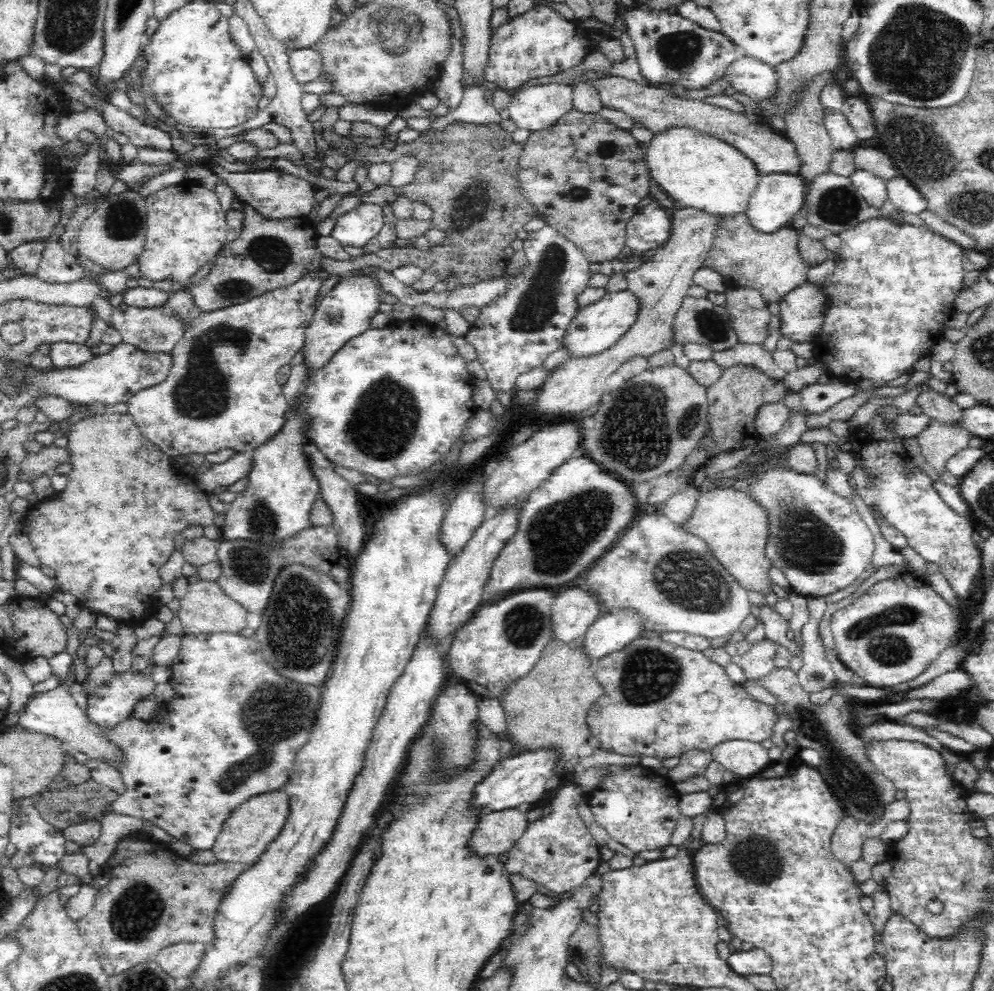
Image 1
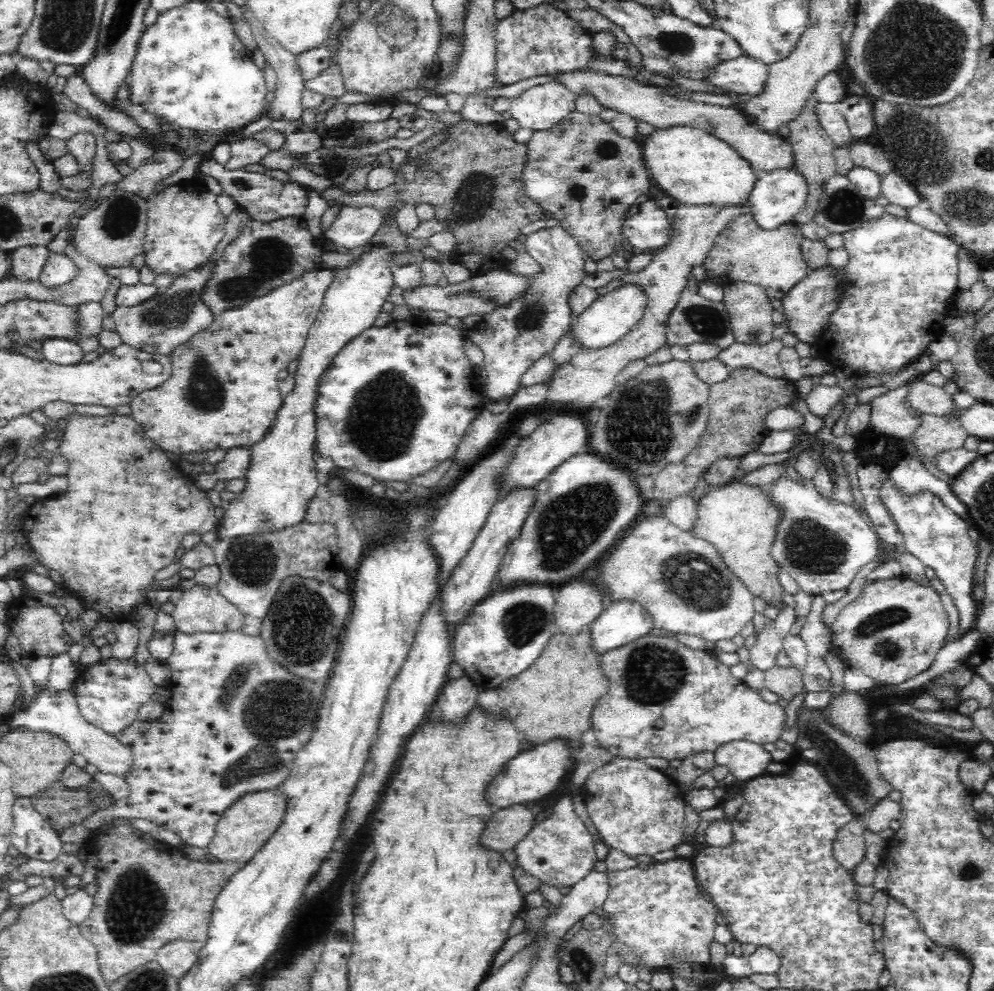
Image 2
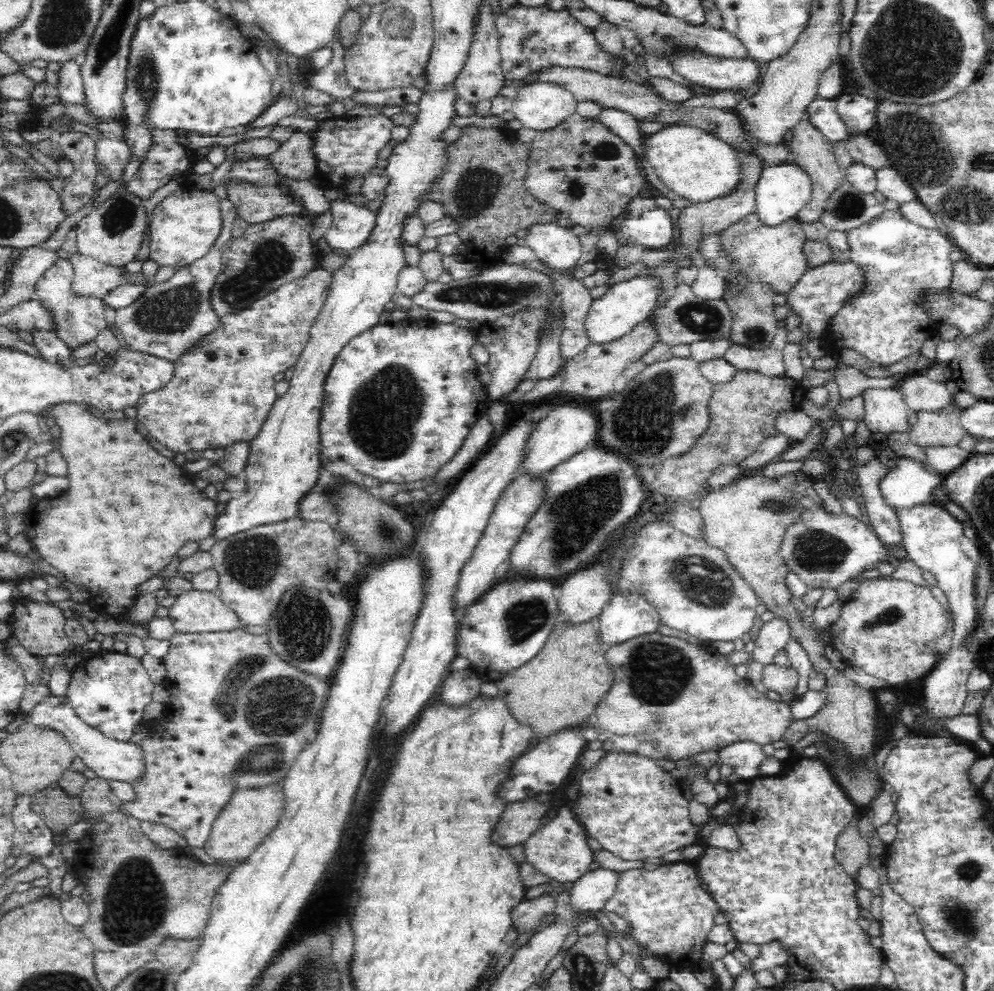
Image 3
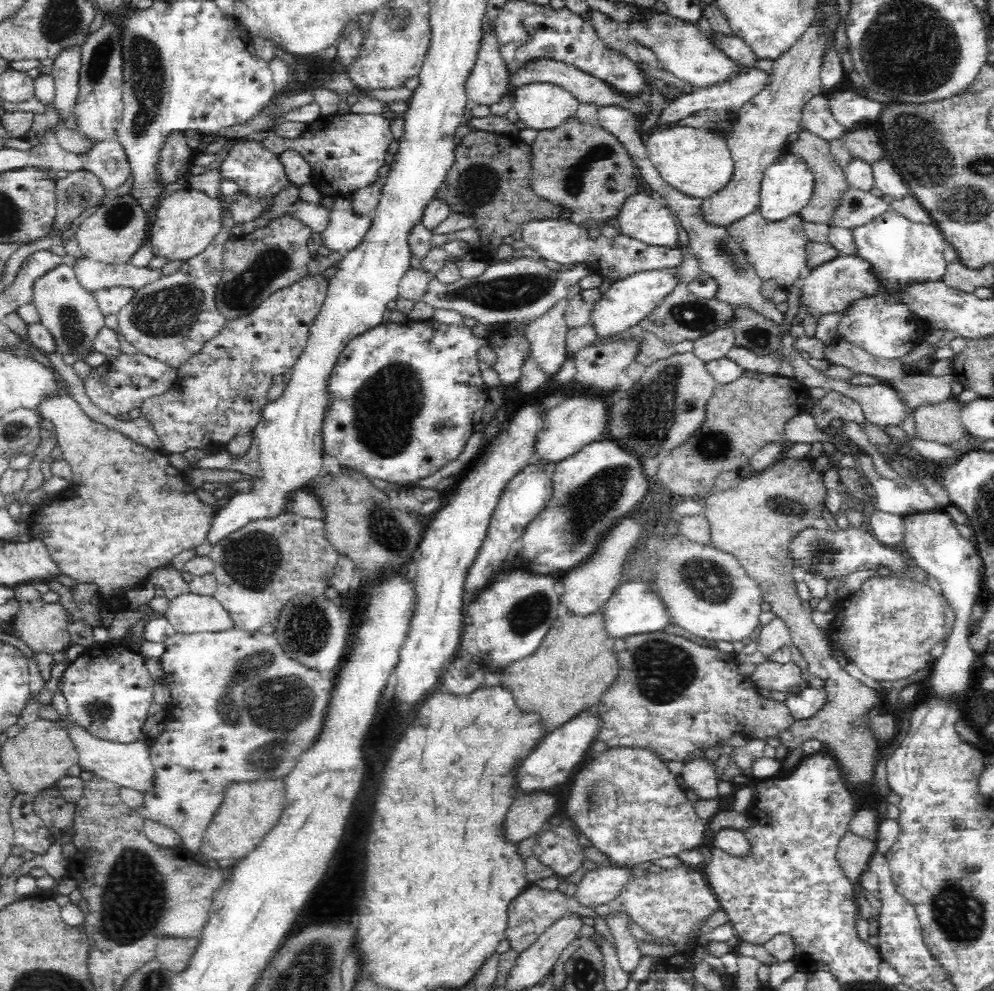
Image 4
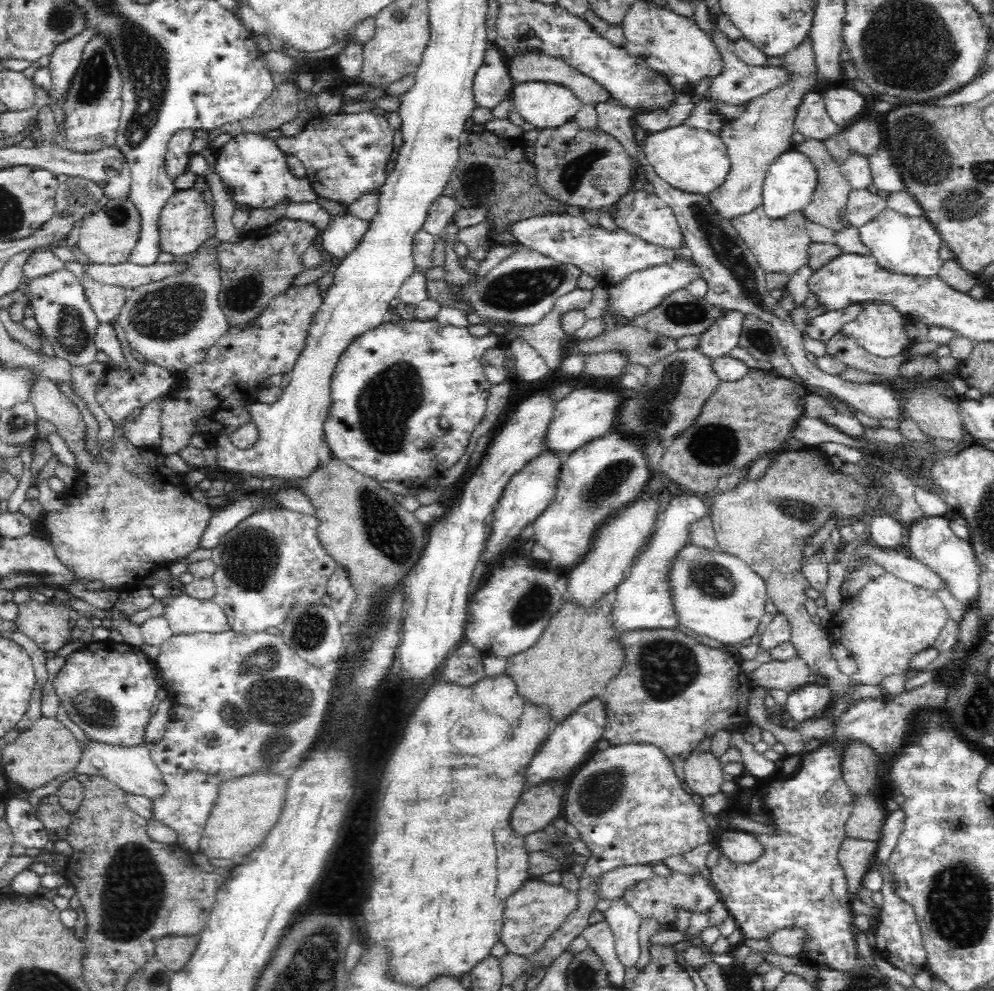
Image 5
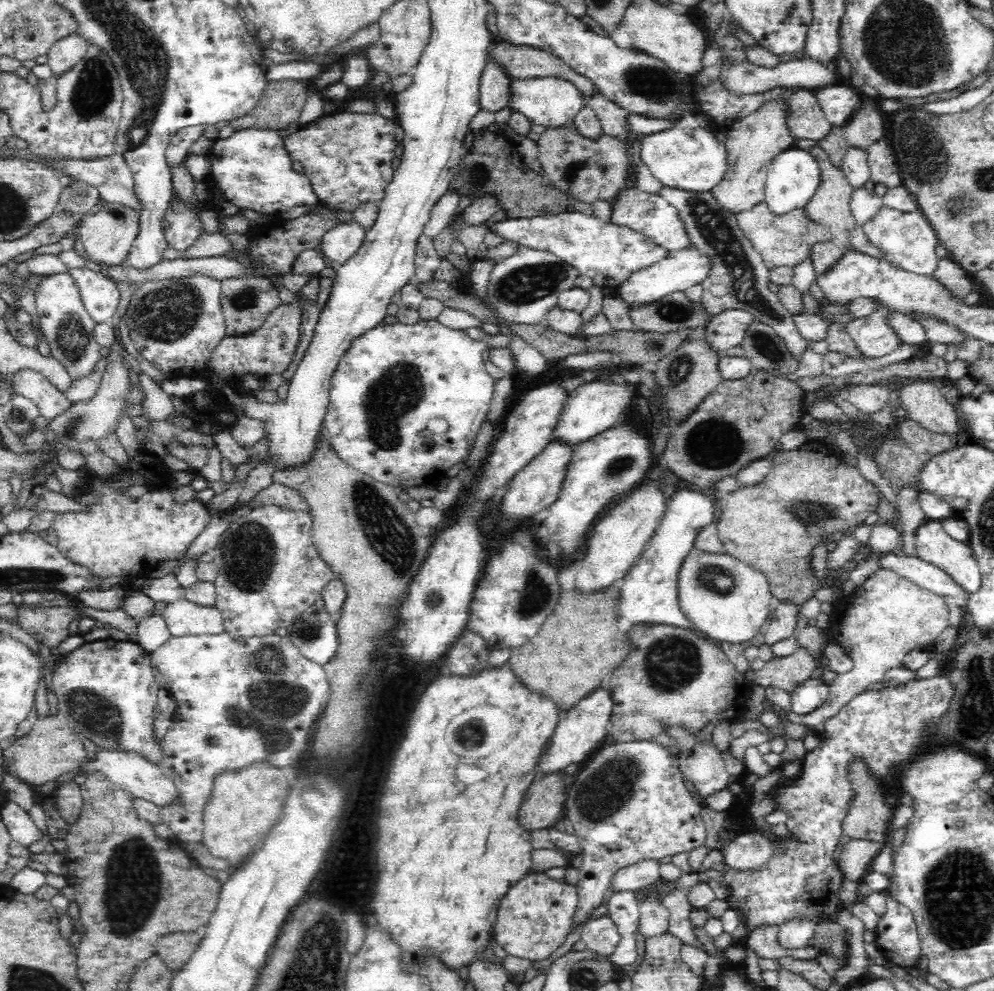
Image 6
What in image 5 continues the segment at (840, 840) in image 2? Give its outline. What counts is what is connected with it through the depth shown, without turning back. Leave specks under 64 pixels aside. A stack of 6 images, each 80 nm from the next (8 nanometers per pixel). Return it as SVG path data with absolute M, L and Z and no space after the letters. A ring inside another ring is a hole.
M846 836L843 840L837 858L839 865L844 869L850 899L856 898L862 888L863 876L869 871L871 862L875 858L877 842L855 839Z

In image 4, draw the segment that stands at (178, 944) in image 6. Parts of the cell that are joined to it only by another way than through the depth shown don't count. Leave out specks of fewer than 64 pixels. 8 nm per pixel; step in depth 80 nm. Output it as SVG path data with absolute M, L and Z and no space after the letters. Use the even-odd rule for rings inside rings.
M163 938L158 942L155 958L176 975L189 965L198 945L199 938Z

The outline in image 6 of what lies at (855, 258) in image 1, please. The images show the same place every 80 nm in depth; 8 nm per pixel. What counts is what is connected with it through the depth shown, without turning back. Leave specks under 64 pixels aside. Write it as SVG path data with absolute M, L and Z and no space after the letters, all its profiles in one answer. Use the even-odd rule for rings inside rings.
M883 208L863 228L866 240L882 255L881 260L892 267L922 276L932 275L938 269L939 259L935 247L938 244L936 232L920 210L912 213ZM874 307L870 314L852 321L845 321L846 333L866 357L880 358L900 346L900 336L888 324L892 316L889 307Z

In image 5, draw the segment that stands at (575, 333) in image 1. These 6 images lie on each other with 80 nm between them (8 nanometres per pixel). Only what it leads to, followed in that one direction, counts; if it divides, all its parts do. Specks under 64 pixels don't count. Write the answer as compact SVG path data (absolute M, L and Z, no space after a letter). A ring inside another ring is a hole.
M678 259L672 264L664 264L629 274L622 282L608 287L608 300L602 310L600 321L604 323L607 330L624 326L626 320L628 320L628 325L630 322L633 324L634 320L639 318L638 316L644 316L656 308L669 294L685 288L686 284L696 277L700 277L696 264L690 265Z

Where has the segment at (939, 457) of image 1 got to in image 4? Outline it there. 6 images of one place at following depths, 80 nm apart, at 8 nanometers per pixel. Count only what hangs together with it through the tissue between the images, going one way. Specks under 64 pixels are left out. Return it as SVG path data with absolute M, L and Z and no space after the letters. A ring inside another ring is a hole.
M954 399L909 411L915 420L913 438L946 445L967 438L968 433L961 423L962 408L963 404Z

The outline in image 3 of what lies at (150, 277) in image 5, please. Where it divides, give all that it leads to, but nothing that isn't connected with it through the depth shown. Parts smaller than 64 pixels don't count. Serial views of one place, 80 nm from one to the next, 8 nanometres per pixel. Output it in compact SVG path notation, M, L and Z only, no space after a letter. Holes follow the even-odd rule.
M79 253L70 254L70 262L74 268L74 278L70 285L70 292L74 296L82 298L94 297L102 298L113 288L124 283L146 283L148 286L154 284L154 277L146 281L144 275L121 276L122 268L102 265L82 256Z

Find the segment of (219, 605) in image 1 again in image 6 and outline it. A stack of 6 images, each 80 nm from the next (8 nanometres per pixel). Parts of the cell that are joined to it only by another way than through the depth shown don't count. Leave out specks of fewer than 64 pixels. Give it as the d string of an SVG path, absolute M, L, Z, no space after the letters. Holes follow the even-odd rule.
M186 597L169 602L162 616L172 637L213 635L225 631L222 613L215 604L202 606Z

